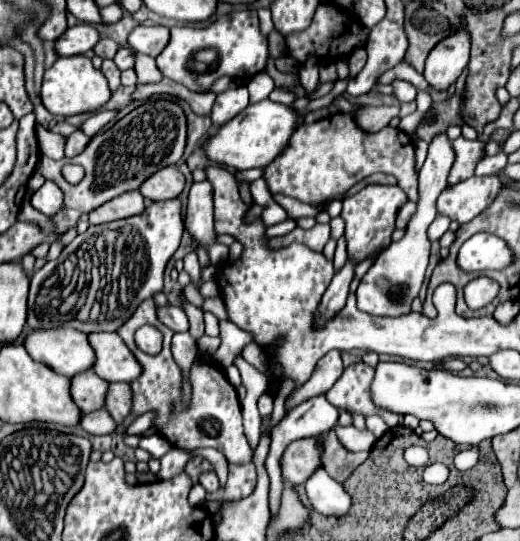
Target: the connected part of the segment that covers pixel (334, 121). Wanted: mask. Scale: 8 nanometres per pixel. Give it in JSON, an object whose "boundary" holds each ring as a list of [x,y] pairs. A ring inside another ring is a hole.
{"boundary":[[[340,111],[316,123],[302,123],[292,135],[288,149],[268,167],[264,169],[262,179],[266,181],[272,195],[280,193],[310,205],[326,203],[330,198],[346,193],[364,177],[378,171],[394,175],[410,201],[418,203],[420,199],[414,141],[402,129],[390,125],[376,133],[368,133],[358,125],[356,113]],[[268,167],[294,167],[294,173],[274,173]]]}

